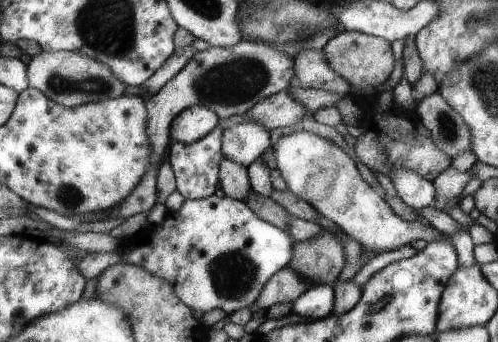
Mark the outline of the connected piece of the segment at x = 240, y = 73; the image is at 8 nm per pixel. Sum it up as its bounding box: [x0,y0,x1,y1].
[107,40,295,219]

